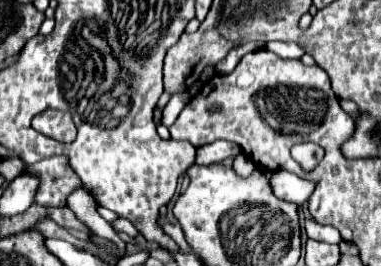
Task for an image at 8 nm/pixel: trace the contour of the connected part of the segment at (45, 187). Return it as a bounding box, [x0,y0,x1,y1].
[27,157,87,207]

